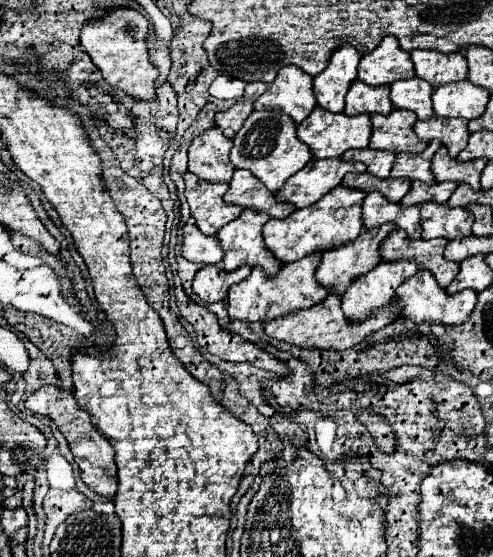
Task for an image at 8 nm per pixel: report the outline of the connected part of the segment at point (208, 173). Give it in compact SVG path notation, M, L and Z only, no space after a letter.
M220 127L206 129L188 147L188 171L204 181L228 183L234 173L234 165L228 159L232 139L224 137Z

